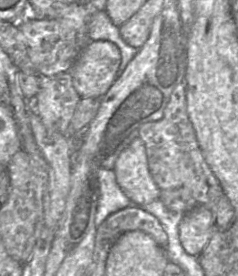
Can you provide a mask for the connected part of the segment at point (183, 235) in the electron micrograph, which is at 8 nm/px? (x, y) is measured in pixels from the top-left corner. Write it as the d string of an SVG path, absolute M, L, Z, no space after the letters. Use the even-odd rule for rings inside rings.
M197 206L187 212L180 225L180 241L185 251L200 256L214 231L213 214L208 207Z

